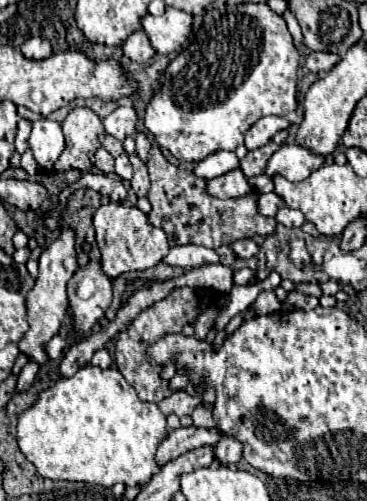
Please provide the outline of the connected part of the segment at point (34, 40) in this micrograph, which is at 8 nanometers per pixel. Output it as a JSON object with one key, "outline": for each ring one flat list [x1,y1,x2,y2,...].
{"outline":[[29,37,23,45,21,45,21,53,29,59,45,59,53,53,49,39,45,37]]}

